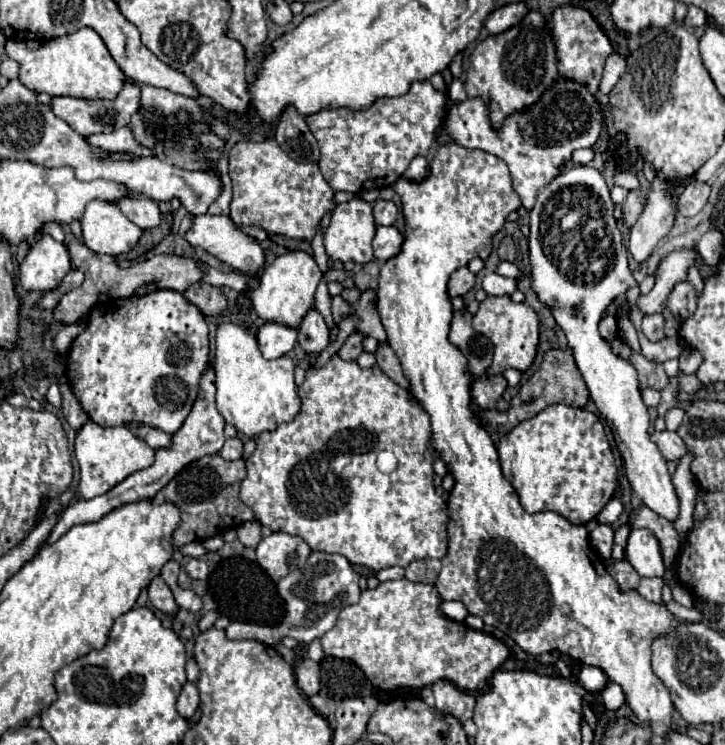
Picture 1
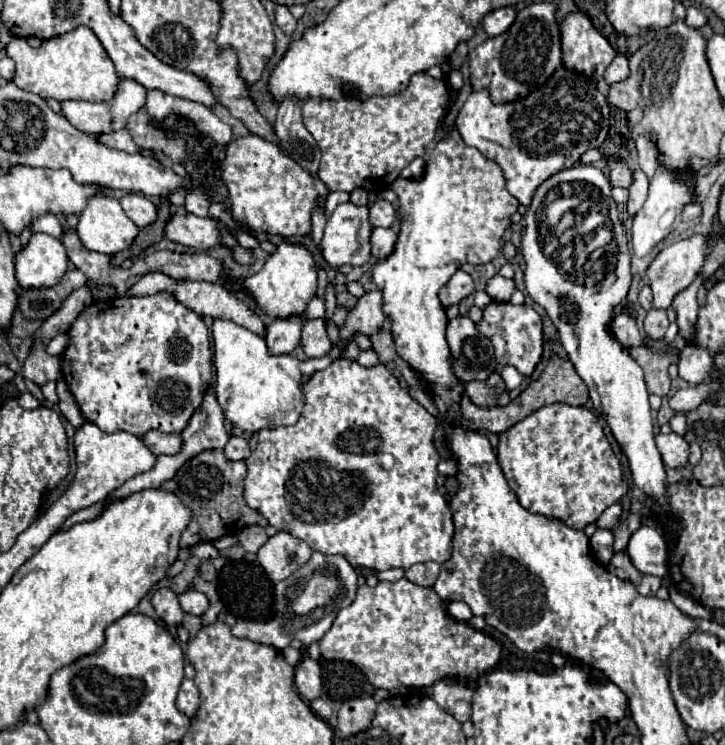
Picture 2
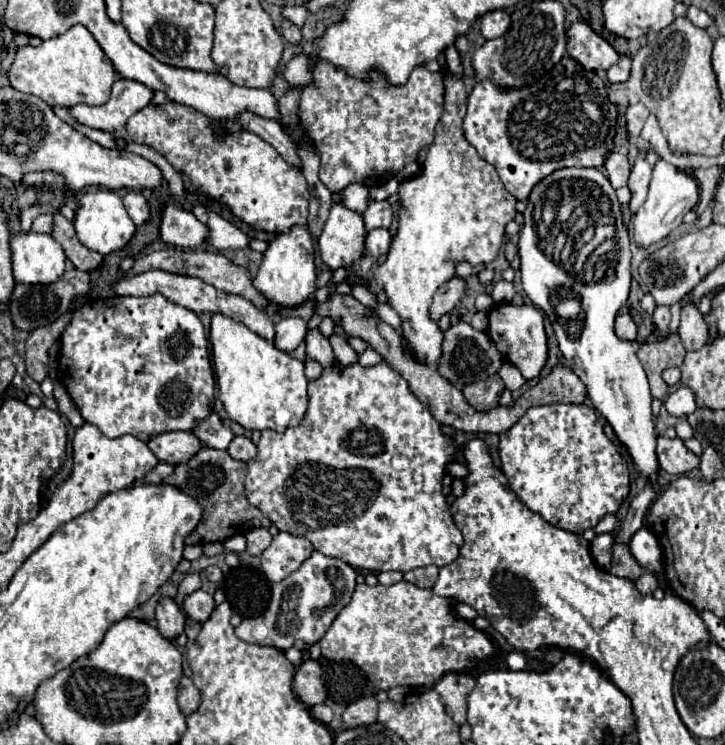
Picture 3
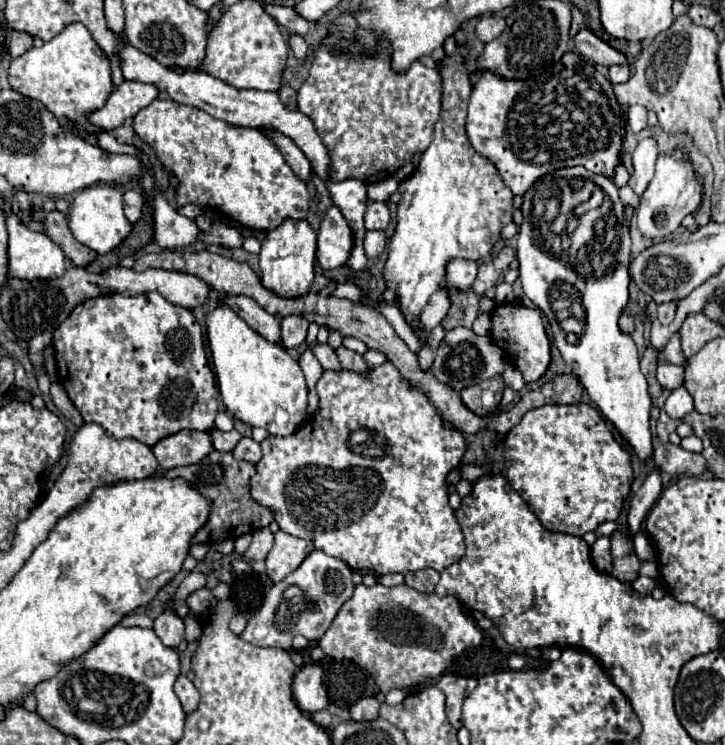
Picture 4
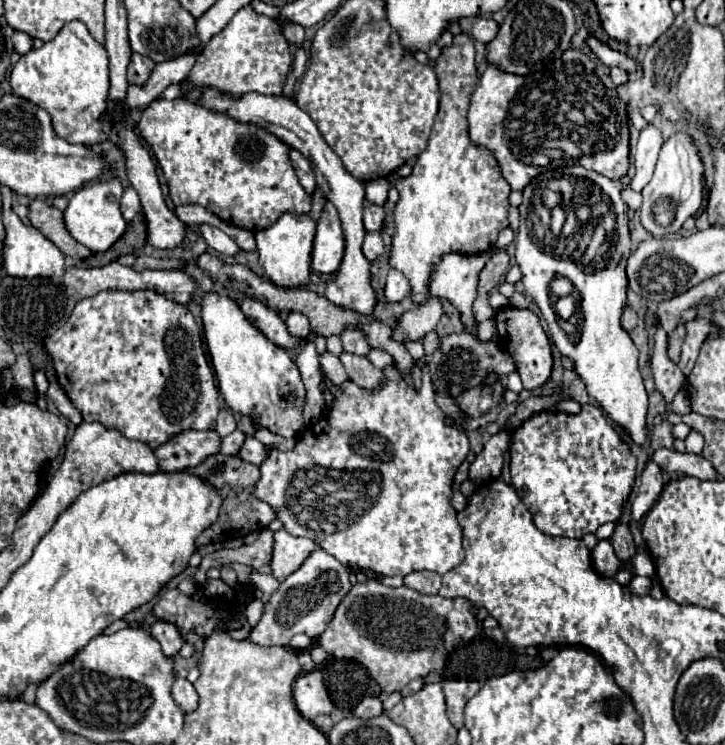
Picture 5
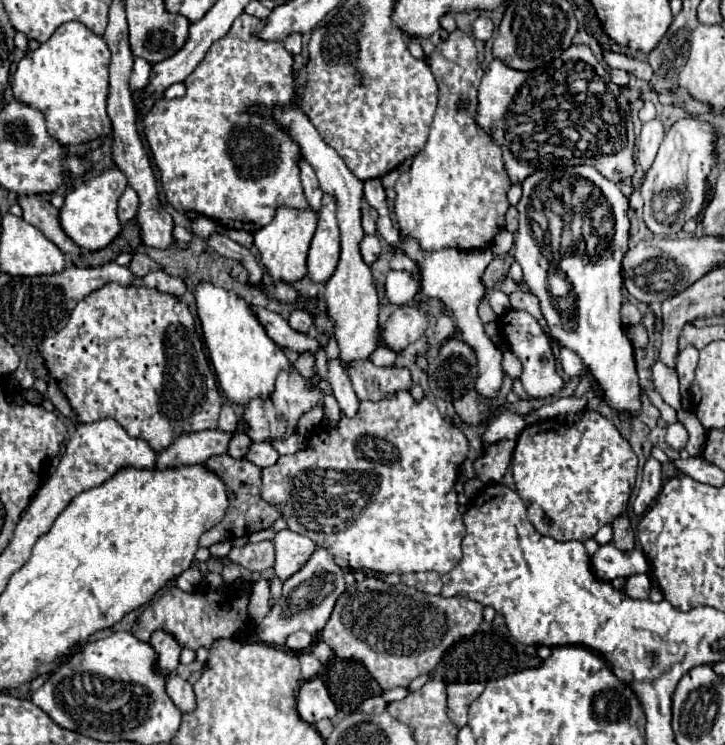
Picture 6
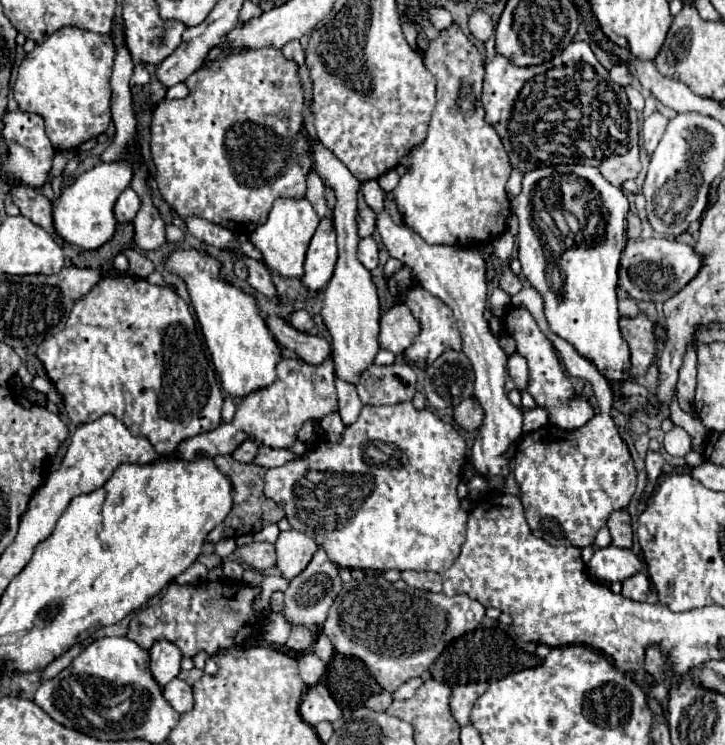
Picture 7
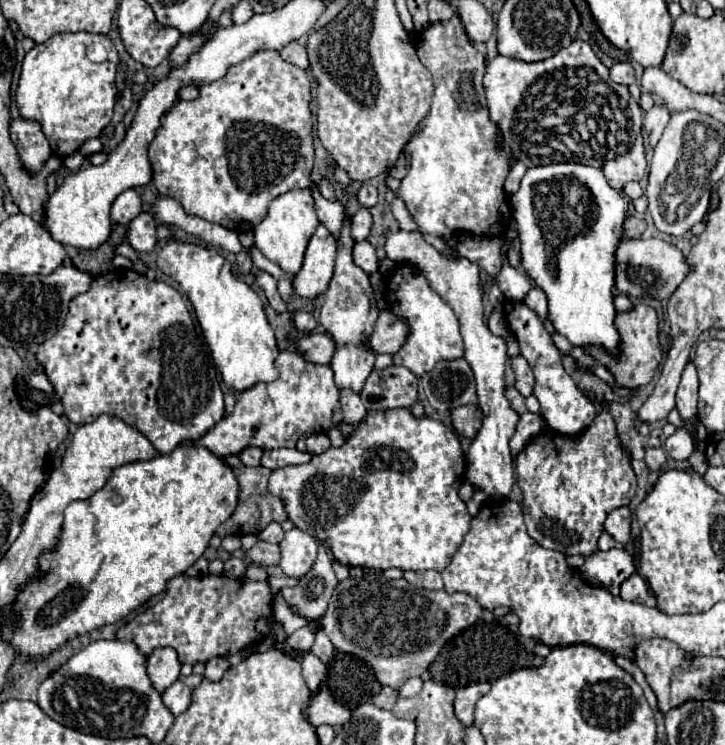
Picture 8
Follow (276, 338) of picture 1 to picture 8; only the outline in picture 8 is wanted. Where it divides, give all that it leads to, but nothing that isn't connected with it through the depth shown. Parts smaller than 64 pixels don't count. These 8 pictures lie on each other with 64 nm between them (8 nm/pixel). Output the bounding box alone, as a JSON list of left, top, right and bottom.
[294,312,316,334]

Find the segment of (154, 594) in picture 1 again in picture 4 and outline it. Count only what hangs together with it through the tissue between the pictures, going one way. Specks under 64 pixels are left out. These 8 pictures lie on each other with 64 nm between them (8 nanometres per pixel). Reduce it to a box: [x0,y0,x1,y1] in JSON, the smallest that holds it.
[154,608,184,648]

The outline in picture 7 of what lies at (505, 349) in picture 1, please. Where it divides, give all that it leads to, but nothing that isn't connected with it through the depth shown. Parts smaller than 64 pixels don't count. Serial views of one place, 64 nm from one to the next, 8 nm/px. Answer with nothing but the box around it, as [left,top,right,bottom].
[502,308,594,430]

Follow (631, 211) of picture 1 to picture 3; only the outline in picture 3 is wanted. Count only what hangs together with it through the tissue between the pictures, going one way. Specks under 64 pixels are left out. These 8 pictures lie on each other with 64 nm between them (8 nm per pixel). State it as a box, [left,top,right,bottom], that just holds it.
[628,158,652,212]

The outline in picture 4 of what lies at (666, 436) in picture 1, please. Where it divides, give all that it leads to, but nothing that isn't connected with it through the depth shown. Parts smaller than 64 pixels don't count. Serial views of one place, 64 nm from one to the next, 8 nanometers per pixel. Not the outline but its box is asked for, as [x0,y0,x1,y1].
[654,444,706,476]

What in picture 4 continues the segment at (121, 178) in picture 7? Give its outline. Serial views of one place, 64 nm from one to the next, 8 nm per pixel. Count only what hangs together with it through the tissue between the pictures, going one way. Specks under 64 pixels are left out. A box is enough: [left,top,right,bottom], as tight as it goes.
[70,184,132,254]

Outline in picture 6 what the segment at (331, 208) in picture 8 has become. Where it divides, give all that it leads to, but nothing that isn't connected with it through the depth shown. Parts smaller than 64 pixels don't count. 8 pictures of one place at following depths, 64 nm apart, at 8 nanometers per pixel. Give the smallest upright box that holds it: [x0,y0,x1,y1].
[298,160,322,212]

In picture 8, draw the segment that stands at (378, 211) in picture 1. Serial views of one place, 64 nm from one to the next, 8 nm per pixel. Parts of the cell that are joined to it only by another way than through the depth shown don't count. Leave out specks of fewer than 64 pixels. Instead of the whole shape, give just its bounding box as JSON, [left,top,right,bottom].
[352,208,372,242]

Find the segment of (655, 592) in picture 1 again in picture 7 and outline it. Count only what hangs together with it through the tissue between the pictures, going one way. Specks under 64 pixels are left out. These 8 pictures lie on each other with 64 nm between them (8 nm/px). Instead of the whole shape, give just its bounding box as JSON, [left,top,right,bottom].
[622,572,650,602]

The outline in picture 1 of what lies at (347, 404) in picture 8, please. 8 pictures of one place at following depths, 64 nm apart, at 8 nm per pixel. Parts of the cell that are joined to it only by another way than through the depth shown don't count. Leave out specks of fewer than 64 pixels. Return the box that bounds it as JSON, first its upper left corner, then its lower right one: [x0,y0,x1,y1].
[298,306,328,352]

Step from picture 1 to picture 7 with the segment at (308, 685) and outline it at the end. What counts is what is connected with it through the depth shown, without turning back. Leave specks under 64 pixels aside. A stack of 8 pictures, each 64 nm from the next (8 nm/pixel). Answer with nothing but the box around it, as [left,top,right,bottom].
[300,682,342,726]

